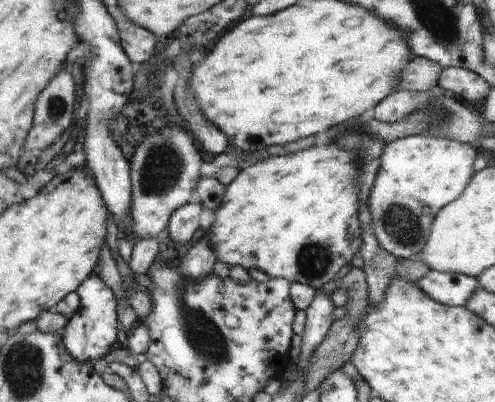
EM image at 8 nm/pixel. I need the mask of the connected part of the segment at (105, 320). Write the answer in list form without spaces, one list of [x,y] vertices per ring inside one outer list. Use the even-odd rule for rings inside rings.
[[[96,273],[79,288],[77,292],[80,298],[80,310],[69,319],[64,328],[62,340],[67,348],[67,352],[79,362],[91,362],[96,358],[102,358],[112,344],[116,342],[118,334],[118,316],[116,316],[116,298],[112,290],[98,278]]]

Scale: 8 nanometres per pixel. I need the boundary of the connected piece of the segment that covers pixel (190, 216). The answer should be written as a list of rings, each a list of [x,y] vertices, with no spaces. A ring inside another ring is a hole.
[[[197,200],[193,204],[184,204],[184,207],[171,216],[170,226],[167,230],[172,242],[176,242],[178,245],[186,244],[194,238],[196,230],[200,228],[200,224],[198,224],[198,216],[202,212],[200,203]]]

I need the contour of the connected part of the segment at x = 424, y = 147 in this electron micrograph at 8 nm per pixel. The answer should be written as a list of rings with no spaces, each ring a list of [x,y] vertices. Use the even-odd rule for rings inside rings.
[[[413,135],[386,144],[380,170],[368,196],[372,232],[396,259],[411,259],[430,239],[430,224],[449,203],[459,199],[474,174],[476,150],[463,141]]]

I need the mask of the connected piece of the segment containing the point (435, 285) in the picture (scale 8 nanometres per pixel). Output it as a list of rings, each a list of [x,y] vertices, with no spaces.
[[[430,269],[417,283],[431,298],[452,307],[465,307],[472,300],[479,283],[472,276],[444,273]]]

